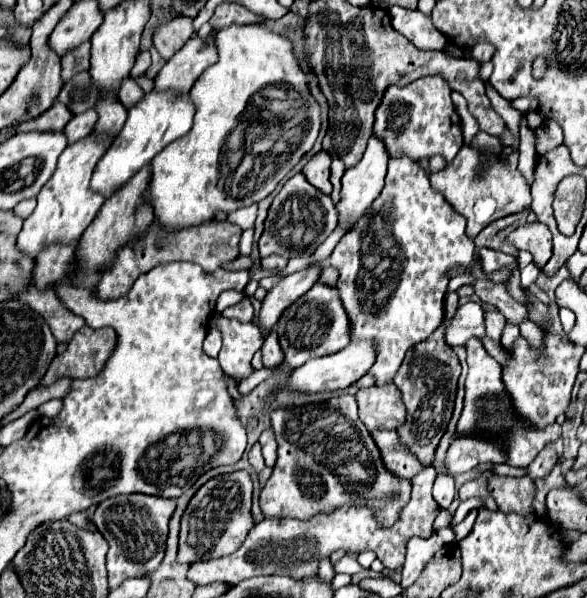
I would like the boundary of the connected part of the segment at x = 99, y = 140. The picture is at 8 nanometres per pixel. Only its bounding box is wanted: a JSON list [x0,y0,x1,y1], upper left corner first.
[17,134,113,256]

